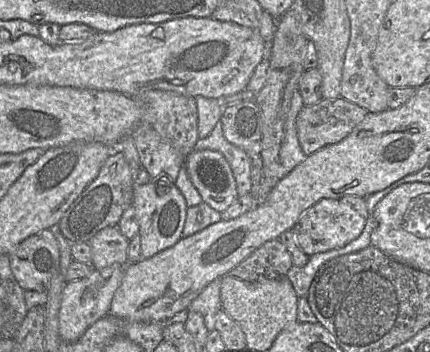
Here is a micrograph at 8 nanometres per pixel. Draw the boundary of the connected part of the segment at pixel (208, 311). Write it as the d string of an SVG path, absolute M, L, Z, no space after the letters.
M221 277L209 282L201 292L190 302L187 309L177 313L170 322L185 322L188 311L195 311L203 317L208 332L215 329L215 315L221 309L220 300Z

